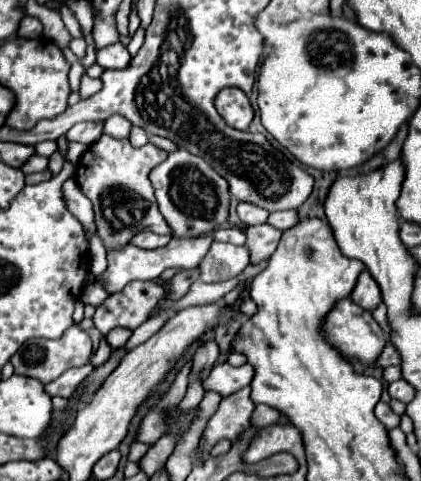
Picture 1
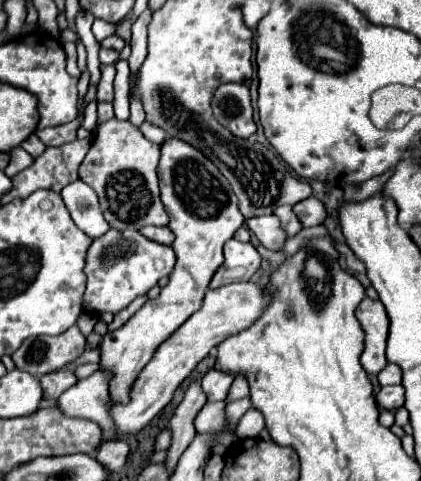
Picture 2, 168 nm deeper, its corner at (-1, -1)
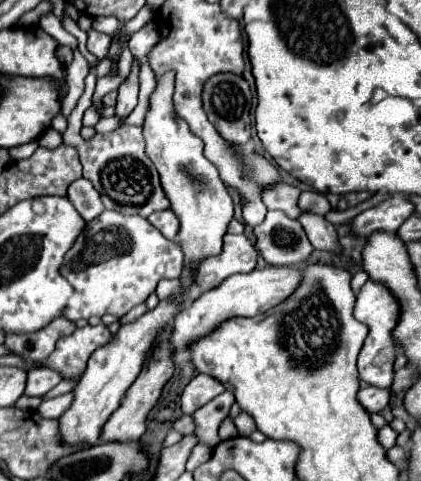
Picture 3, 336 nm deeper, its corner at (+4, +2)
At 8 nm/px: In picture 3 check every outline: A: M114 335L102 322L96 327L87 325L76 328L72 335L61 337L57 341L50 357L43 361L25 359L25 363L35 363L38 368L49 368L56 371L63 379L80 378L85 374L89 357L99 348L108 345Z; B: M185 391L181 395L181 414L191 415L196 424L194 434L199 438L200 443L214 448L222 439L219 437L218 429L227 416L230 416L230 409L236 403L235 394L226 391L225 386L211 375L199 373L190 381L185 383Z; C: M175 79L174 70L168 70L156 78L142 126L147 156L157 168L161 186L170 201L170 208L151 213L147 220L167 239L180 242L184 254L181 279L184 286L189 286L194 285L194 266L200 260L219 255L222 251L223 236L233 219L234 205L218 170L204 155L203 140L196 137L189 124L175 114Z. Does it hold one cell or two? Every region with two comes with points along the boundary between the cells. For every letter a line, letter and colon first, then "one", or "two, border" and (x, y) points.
A: one
B: two, border (225, 391), (217, 394), (191, 415)
C: two, border (169, 208), (175, 213), (179, 222), (177, 238)

